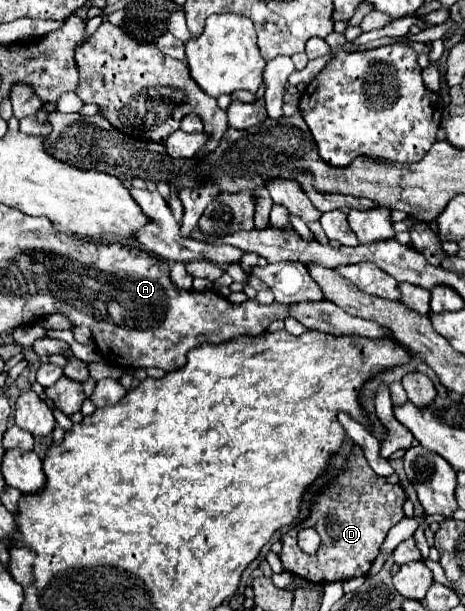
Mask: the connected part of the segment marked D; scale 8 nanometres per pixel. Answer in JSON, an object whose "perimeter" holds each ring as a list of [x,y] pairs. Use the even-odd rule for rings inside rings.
{"perimeter":[[[355,444],[347,456],[347,468],[339,472],[329,486],[319,490],[309,508],[309,516],[281,536],[283,550],[279,558],[283,570],[315,584],[367,576],[371,564],[381,552],[381,544],[389,528],[403,518],[403,502],[403,488],[389,484],[383,476],[377,476],[367,464],[361,446]],[[313,526],[321,536],[321,544],[319,550],[309,556],[297,546],[297,530]]]}

